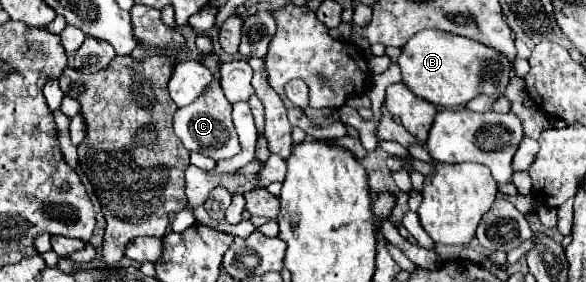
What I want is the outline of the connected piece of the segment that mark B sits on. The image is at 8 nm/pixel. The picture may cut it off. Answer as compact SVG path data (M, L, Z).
M420 30L414 34L402 48L398 66L402 70L402 82L416 96L444 108L464 108L480 94L504 94L512 76L510 62L496 50L440 30Z

